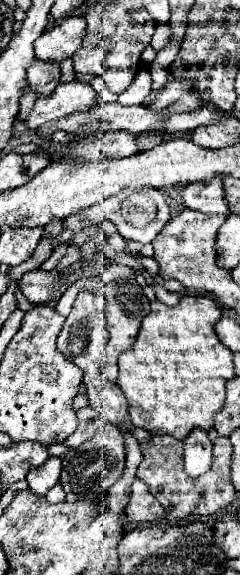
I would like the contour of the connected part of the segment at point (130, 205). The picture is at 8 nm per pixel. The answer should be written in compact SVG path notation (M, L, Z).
M142 186L142 188L124 188L122 192L118 192L112 198L106 198L104 202L84 210L84 214L76 214L64 220L64 228L72 228L74 232L100 222L102 218L108 218L116 224L118 232L126 238L126 240L136 240L142 244L150 244L154 240L154 236L160 232L160 228L170 220L172 212L170 212L170 204L166 200L166 194L162 190L150 188L150 186Z

